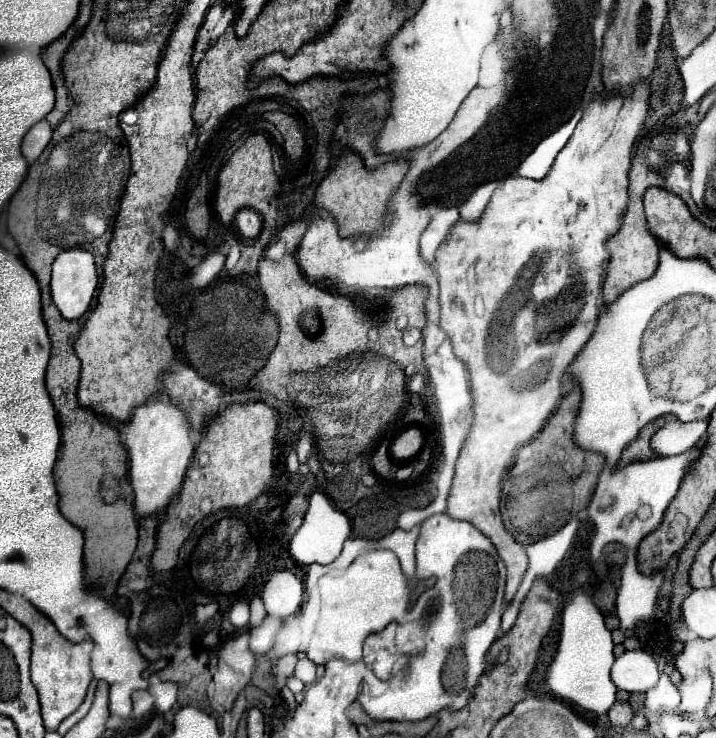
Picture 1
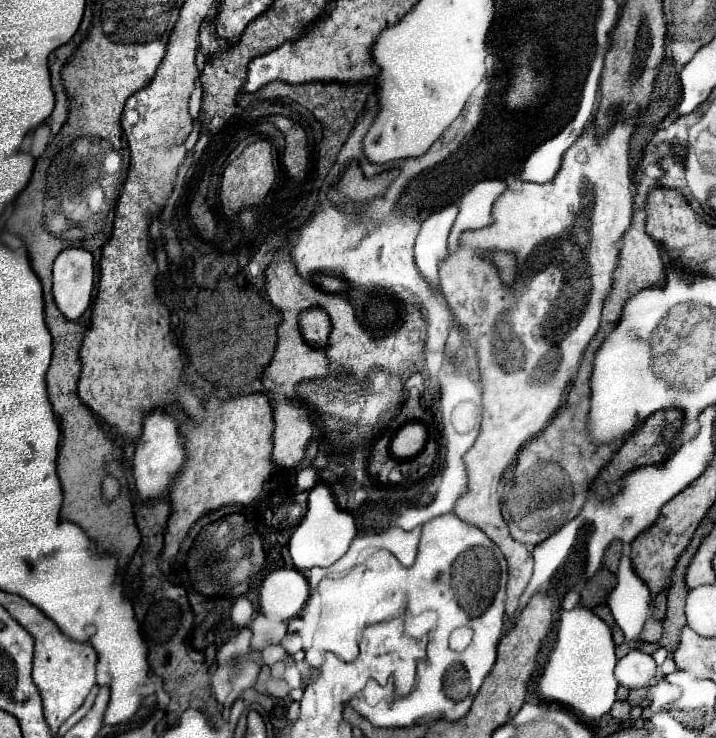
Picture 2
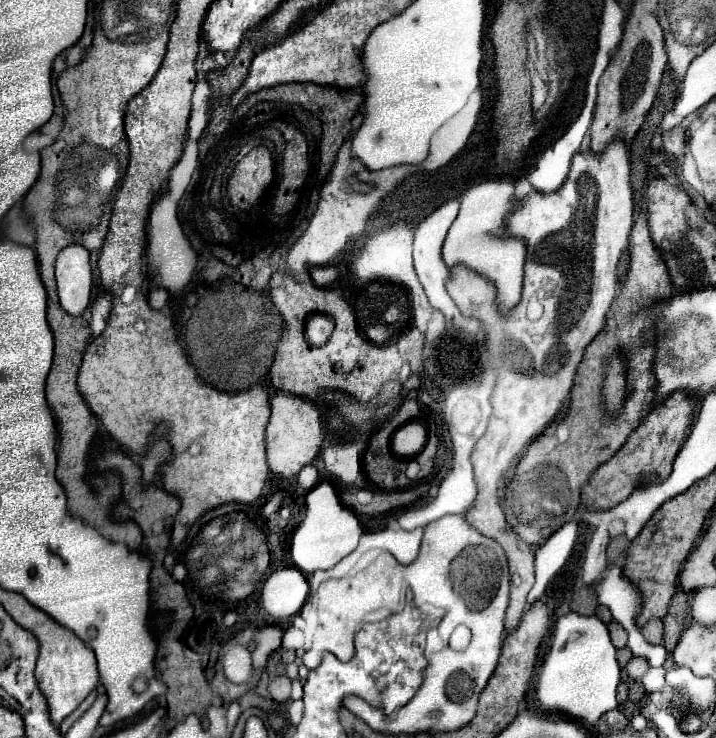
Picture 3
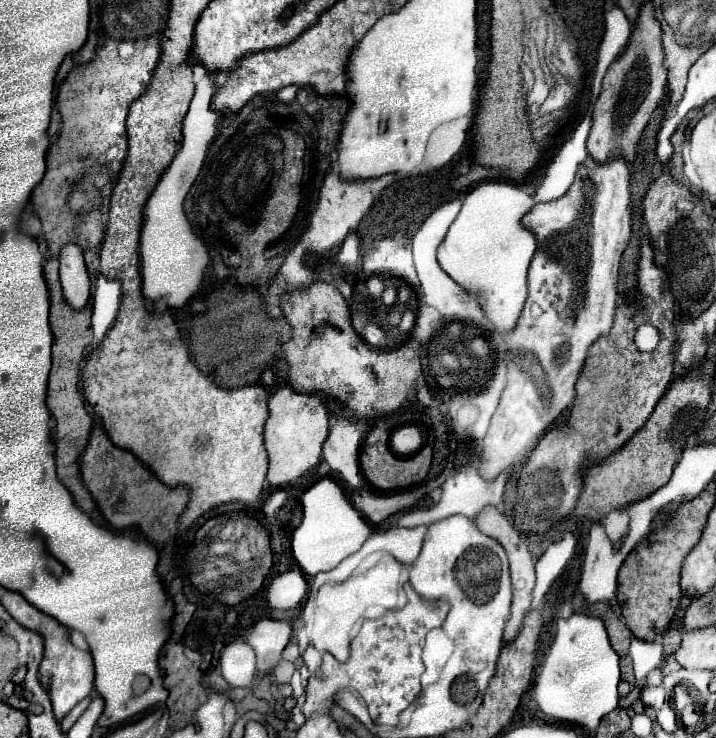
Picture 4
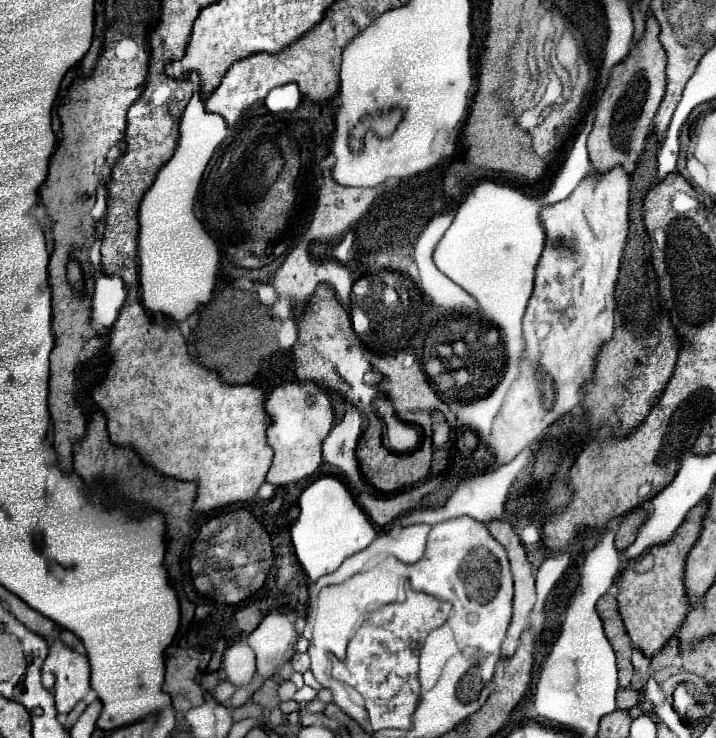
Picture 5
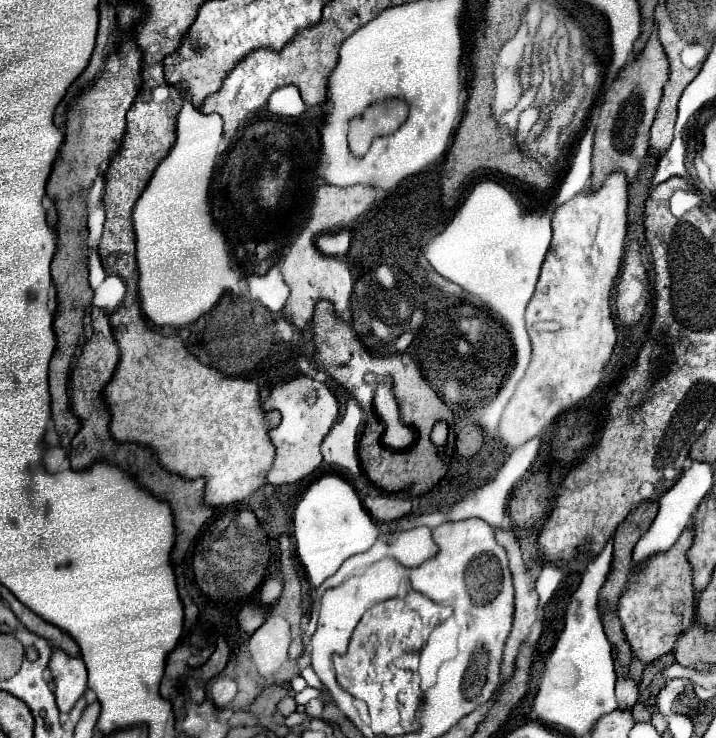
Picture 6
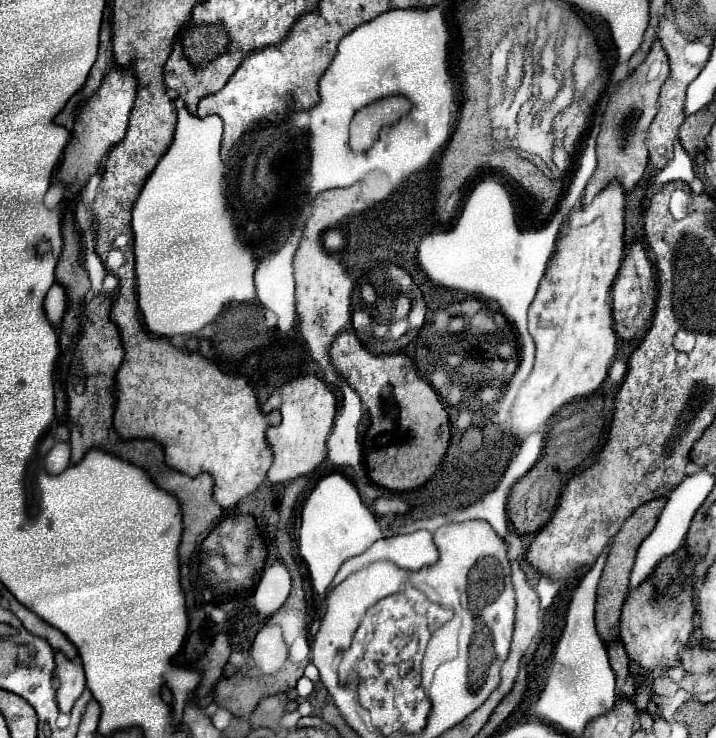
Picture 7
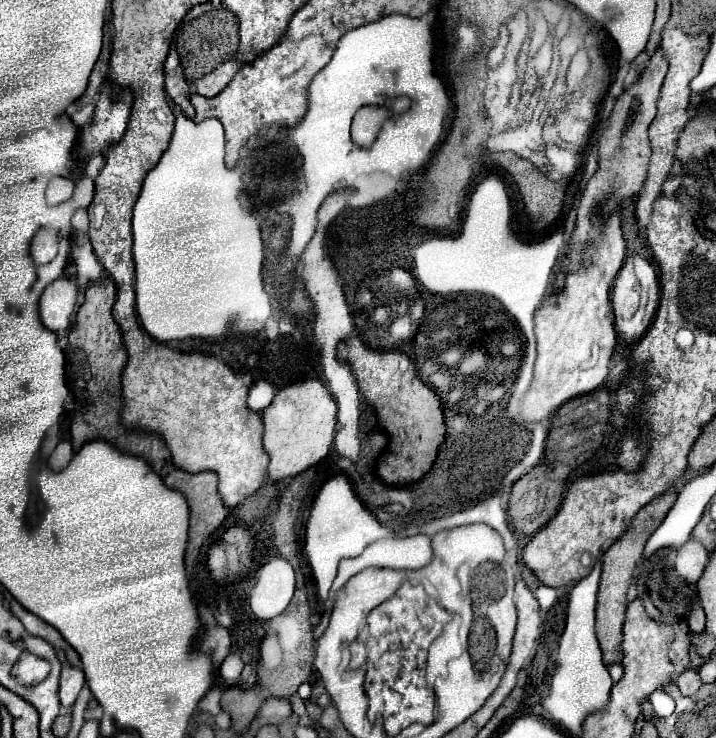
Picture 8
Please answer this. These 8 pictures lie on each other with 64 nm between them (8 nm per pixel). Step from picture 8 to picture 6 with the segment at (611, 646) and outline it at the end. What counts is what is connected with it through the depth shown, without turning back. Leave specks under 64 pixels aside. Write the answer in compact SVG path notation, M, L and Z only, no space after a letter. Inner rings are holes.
M642 502L628 518L618 526L614 534L614 560L612 570L606 578L604 588L600 590L598 598L598 610L604 614L606 610L616 612L620 594L626 590L626 582L632 570L632 548L642 538L642 534L648 530L652 520L656 518L658 502Z

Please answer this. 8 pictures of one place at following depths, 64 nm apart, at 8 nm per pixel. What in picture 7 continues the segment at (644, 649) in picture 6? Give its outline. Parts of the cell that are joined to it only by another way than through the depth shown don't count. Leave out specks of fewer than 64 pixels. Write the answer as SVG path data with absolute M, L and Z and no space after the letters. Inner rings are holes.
M678 550L678 554L664 558L652 580L646 580L640 584L640 588L632 590L624 602L622 608L622 618L620 618L620 640L624 642L626 654L630 658L630 662L634 662L638 666L638 676L636 682L640 682L646 674L650 674L652 670L668 670L672 666L680 666L680 650L686 648L692 640L692 580L684 578L684 588L678 592L678 596L666 596L666 598L658 598L658 602L654 600L654 586L656 584L666 584L672 580L672 574L680 572L678 560L682 558L682 550Z

